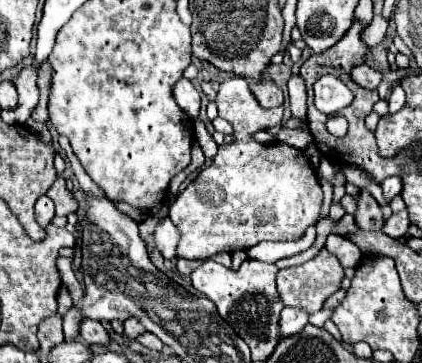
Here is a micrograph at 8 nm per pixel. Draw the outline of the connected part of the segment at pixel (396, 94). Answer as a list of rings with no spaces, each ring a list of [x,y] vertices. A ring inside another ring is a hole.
[[[397,84],[397,86],[393,88],[391,96],[389,96],[389,112],[391,112],[391,114],[399,112],[399,110],[403,108],[403,104],[405,104],[405,92],[403,92],[403,88]]]

